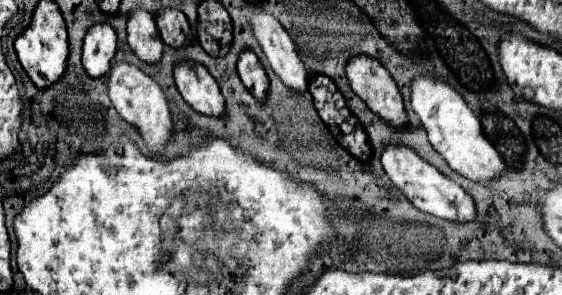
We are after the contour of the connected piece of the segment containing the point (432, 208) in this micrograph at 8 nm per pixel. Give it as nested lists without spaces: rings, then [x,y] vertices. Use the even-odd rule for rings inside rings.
[[[387,146],[381,154],[381,164],[389,180],[403,192],[403,196],[421,212],[449,220],[449,222],[471,222],[475,220],[475,200],[453,180],[445,178],[437,168],[419,158],[405,146]]]

